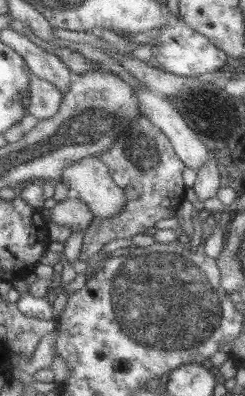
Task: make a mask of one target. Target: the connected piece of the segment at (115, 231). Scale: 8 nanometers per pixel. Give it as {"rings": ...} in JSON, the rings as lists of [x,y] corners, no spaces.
{"rings":[[[143,114],[120,129],[117,140],[99,155],[99,159],[108,167],[111,179],[123,190],[127,200],[117,215],[107,219],[92,218],[84,231],[77,259],[85,262],[100,251],[105,243],[113,239],[132,238],[153,226],[159,219],[173,217],[187,188],[181,179],[181,173],[185,169],[183,162],[174,153],[167,137]]]}

